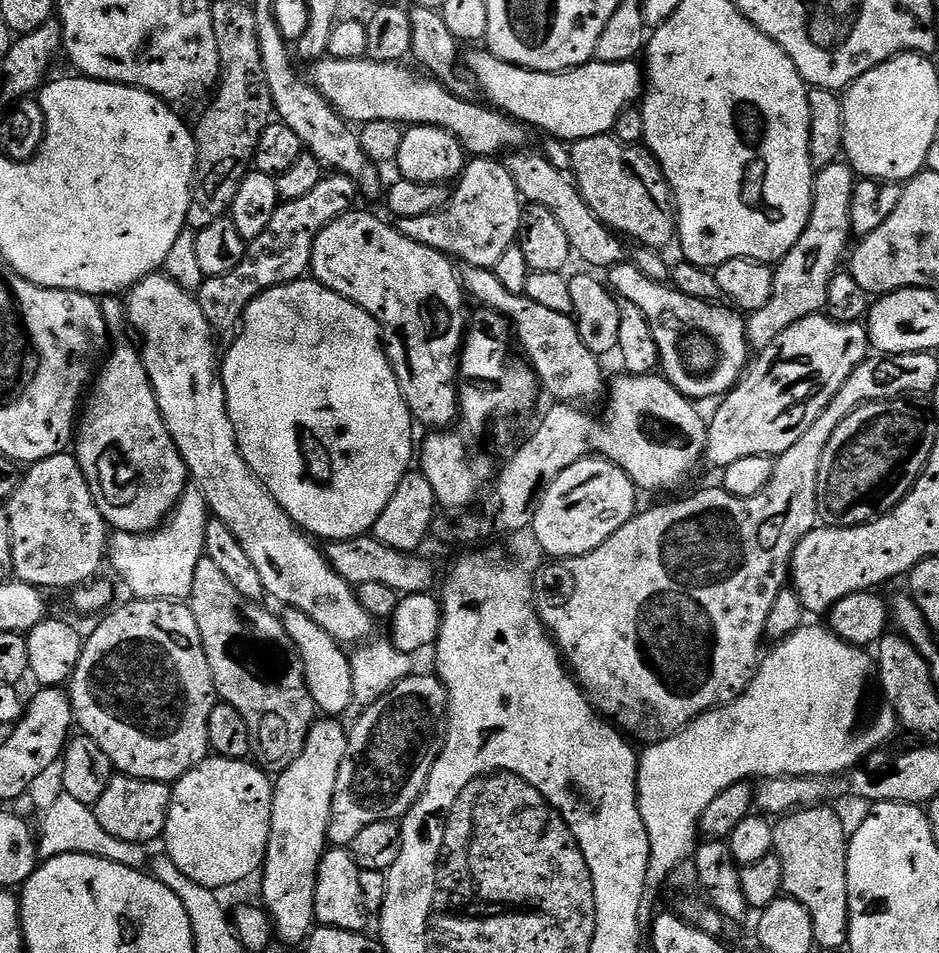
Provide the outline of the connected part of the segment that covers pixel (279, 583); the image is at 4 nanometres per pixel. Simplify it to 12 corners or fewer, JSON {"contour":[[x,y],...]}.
{"contour":[[138,281],[126,320],[174,446],[265,593],[342,646],[353,585],[242,458],[217,337],[189,289]]}

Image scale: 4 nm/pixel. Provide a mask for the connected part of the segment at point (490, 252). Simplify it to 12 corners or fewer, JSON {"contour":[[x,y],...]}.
{"contour":[[469,159],[445,207],[410,242],[495,269],[520,235],[507,163]]}

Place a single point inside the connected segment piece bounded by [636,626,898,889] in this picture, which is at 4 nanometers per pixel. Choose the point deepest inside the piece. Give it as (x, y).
(798, 716)

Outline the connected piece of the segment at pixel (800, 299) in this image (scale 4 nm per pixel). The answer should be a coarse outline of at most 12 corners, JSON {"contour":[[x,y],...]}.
{"contour":[[847,162],[815,173],[802,238],[775,265],[774,294],[747,317],[770,346],[827,309],[853,239]]}

